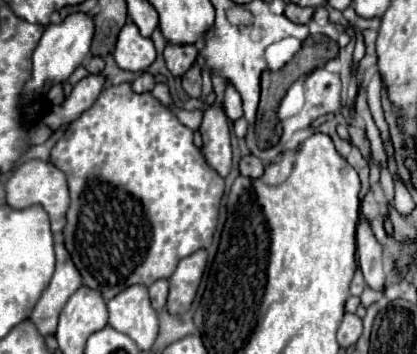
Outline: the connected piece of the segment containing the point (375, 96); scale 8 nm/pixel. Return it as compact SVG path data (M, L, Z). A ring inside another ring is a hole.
M375 73L371 77L371 81L367 83L367 101L369 101L369 109L371 109L371 115L375 119L375 125L377 129L381 131L381 139L383 139L383 149L387 153L387 157L395 157L395 149L393 149L393 143L391 143L391 135L389 135L389 127L387 127L387 121L383 117L383 107L381 107L381 79L379 75Z

